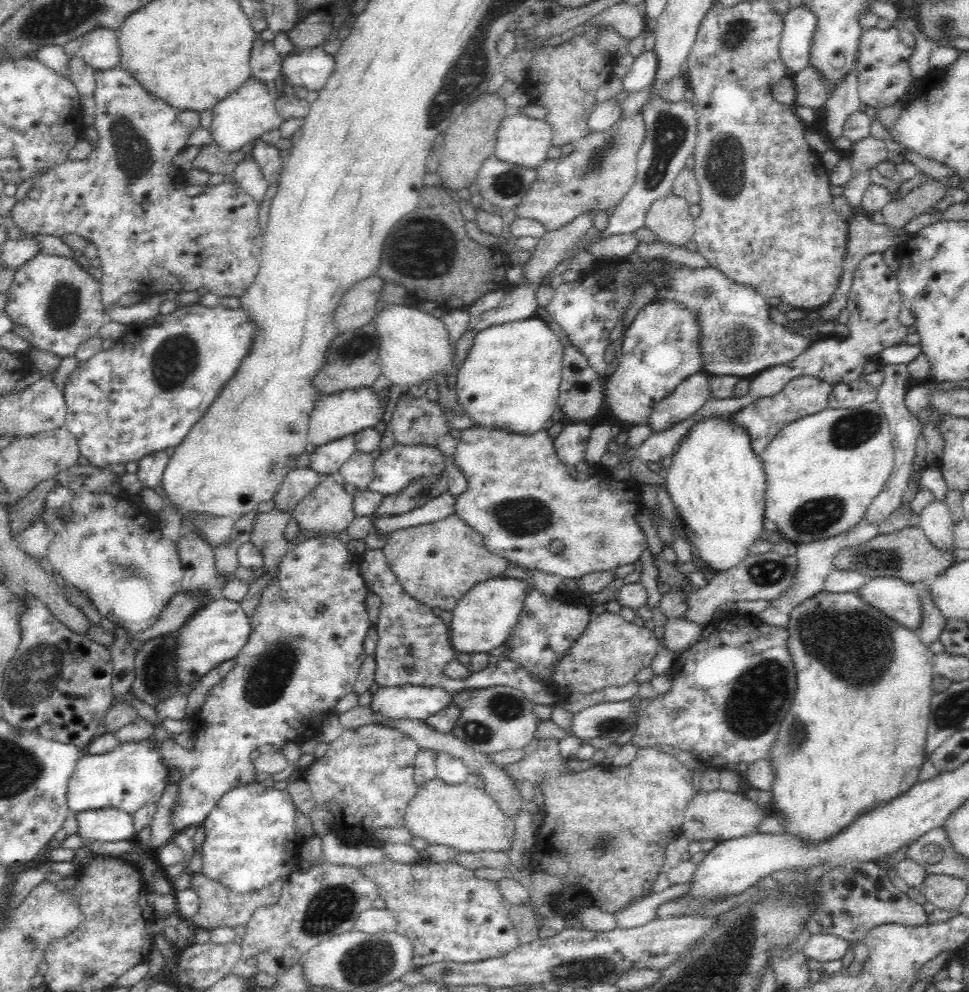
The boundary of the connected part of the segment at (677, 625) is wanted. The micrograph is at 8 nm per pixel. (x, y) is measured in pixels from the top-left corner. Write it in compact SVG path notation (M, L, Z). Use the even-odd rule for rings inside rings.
M666 617L662 624L662 634L667 642L667 648L682 654L701 637L703 626L692 622L686 617Z

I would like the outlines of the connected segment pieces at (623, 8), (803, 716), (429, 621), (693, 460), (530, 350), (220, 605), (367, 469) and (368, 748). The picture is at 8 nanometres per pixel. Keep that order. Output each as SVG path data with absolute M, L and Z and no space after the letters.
M620 1L594 16L590 21L592 25L609 26L622 38L630 40L645 30L645 16L634 5L628 1Z
M907 526L893 533L878 533L864 543L857 543L854 546L845 544L833 558L833 568L836 570L855 570L868 578L866 584L860 588L860 592L857 594L854 592L835 593L824 590L789 610L789 620L785 627L788 632L786 644L787 651L794 663L794 669L796 669L797 688L794 702L788 710L788 716L781 723L778 740L772 748L770 763L776 769L776 774L774 774L776 780L772 784L770 791L772 791L773 797L768 804L772 815L785 816L788 825L786 833L796 833L812 843L817 843L829 836L833 837L833 834L839 833L846 826L851 825L862 814L890 802L892 798L904 793L913 784L919 782L918 772L925 762L927 726L931 714L931 701L934 696L933 679L935 675L930 661L932 653L917 633L920 624L922 624L922 605L918 586L938 574L942 574L952 565L952 558L952 552L940 552L934 548L925 537L921 527Z
M371 548L359 555L359 571L364 577L368 588L380 595L382 606L377 622L378 641L375 648L374 683L379 688L400 687L403 685L438 688L448 693L460 690L476 690L490 687L490 664L488 665L488 682L476 682L478 678L458 680L445 674L446 664L457 656L456 649L450 641L450 631L440 617L434 615L432 609L408 596L396 577L387 567L381 548Z
M720 416L706 418L693 426L688 433L687 440L673 454L666 478L667 493L697 558L714 572L728 572L748 558L750 548L762 538L762 532L765 532L765 473L758 455L751 449L749 434L728 420Z
M540 316L490 326L480 331L465 362L457 372L456 395L466 407L466 414L484 428L516 434L534 434L546 429L557 417L559 388L562 382L564 345Z
M223 596L208 602L192 614L192 618L188 619L180 630L176 648L178 682L183 685L183 691L187 691L191 685L202 679L202 675L208 670L212 670L225 660L235 659L240 654L252 632L250 620L251 617L246 615L240 602L226 600Z
M356 451L341 466L338 471L339 478L352 486L357 492L368 490L370 482L375 478L375 460L370 453Z
M366 723L344 732L330 742L324 757L315 759L307 768L303 780L309 784L316 806L324 808L332 817L331 832L350 844L386 847L387 839L376 836L381 828L406 827L408 802L416 794L418 784L414 780L415 758L421 747L398 727L384 723Z

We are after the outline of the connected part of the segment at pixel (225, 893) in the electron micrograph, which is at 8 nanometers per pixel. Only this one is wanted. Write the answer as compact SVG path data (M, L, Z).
M201 872L195 873L191 876L189 889L198 895L199 909L191 918L192 924L195 928L202 928L202 930L209 931L214 930L214 928L222 928L222 926L227 926L232 929L237 926L246 927L246 924L248 924L250 918L252 918L252 914L254 914L254 910L264 908L264 906L272 906L278 902L287 878L288 876L280 878L280 880L272 882L272 884L268 886L264 886L262 890L256 890L246 894L236 894L225 886L218 884L218 882L210 880Z

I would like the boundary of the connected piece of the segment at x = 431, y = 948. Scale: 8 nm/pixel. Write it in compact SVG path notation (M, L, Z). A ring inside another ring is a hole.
M386 858L382 864L360 866L362 873L378 885L380 898L386 901L386 909L396 917L396 930L412 945L411 963L421 967L451 960L457 963L471 963L505 956L518 948L514 923L510 920L511 904L500 894L498 883L480 879L474 871L460 863L437 863L420 858L411 864L402 864Z

